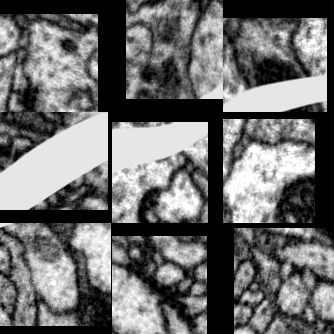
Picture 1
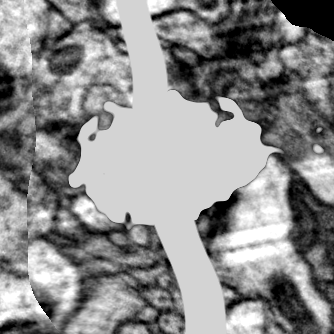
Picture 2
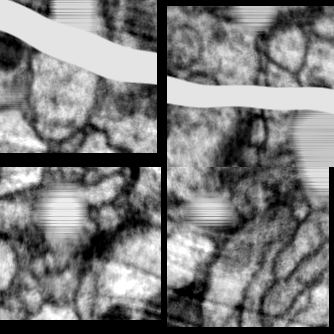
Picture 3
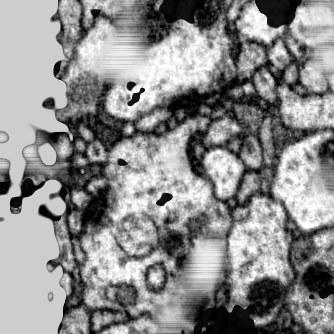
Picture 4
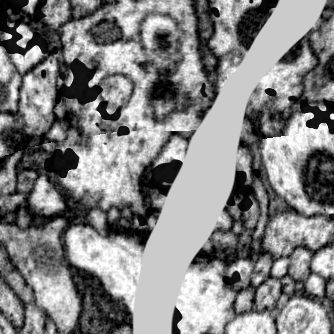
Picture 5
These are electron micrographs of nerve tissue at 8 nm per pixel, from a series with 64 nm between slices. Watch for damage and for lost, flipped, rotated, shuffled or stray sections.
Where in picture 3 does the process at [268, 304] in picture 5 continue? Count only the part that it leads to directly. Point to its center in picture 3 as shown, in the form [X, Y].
[32, 293]

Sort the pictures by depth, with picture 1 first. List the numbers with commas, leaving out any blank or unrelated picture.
1, 3, 4, 2, 5

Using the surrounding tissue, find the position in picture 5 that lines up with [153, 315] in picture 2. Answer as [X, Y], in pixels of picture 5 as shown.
[278, 271]

